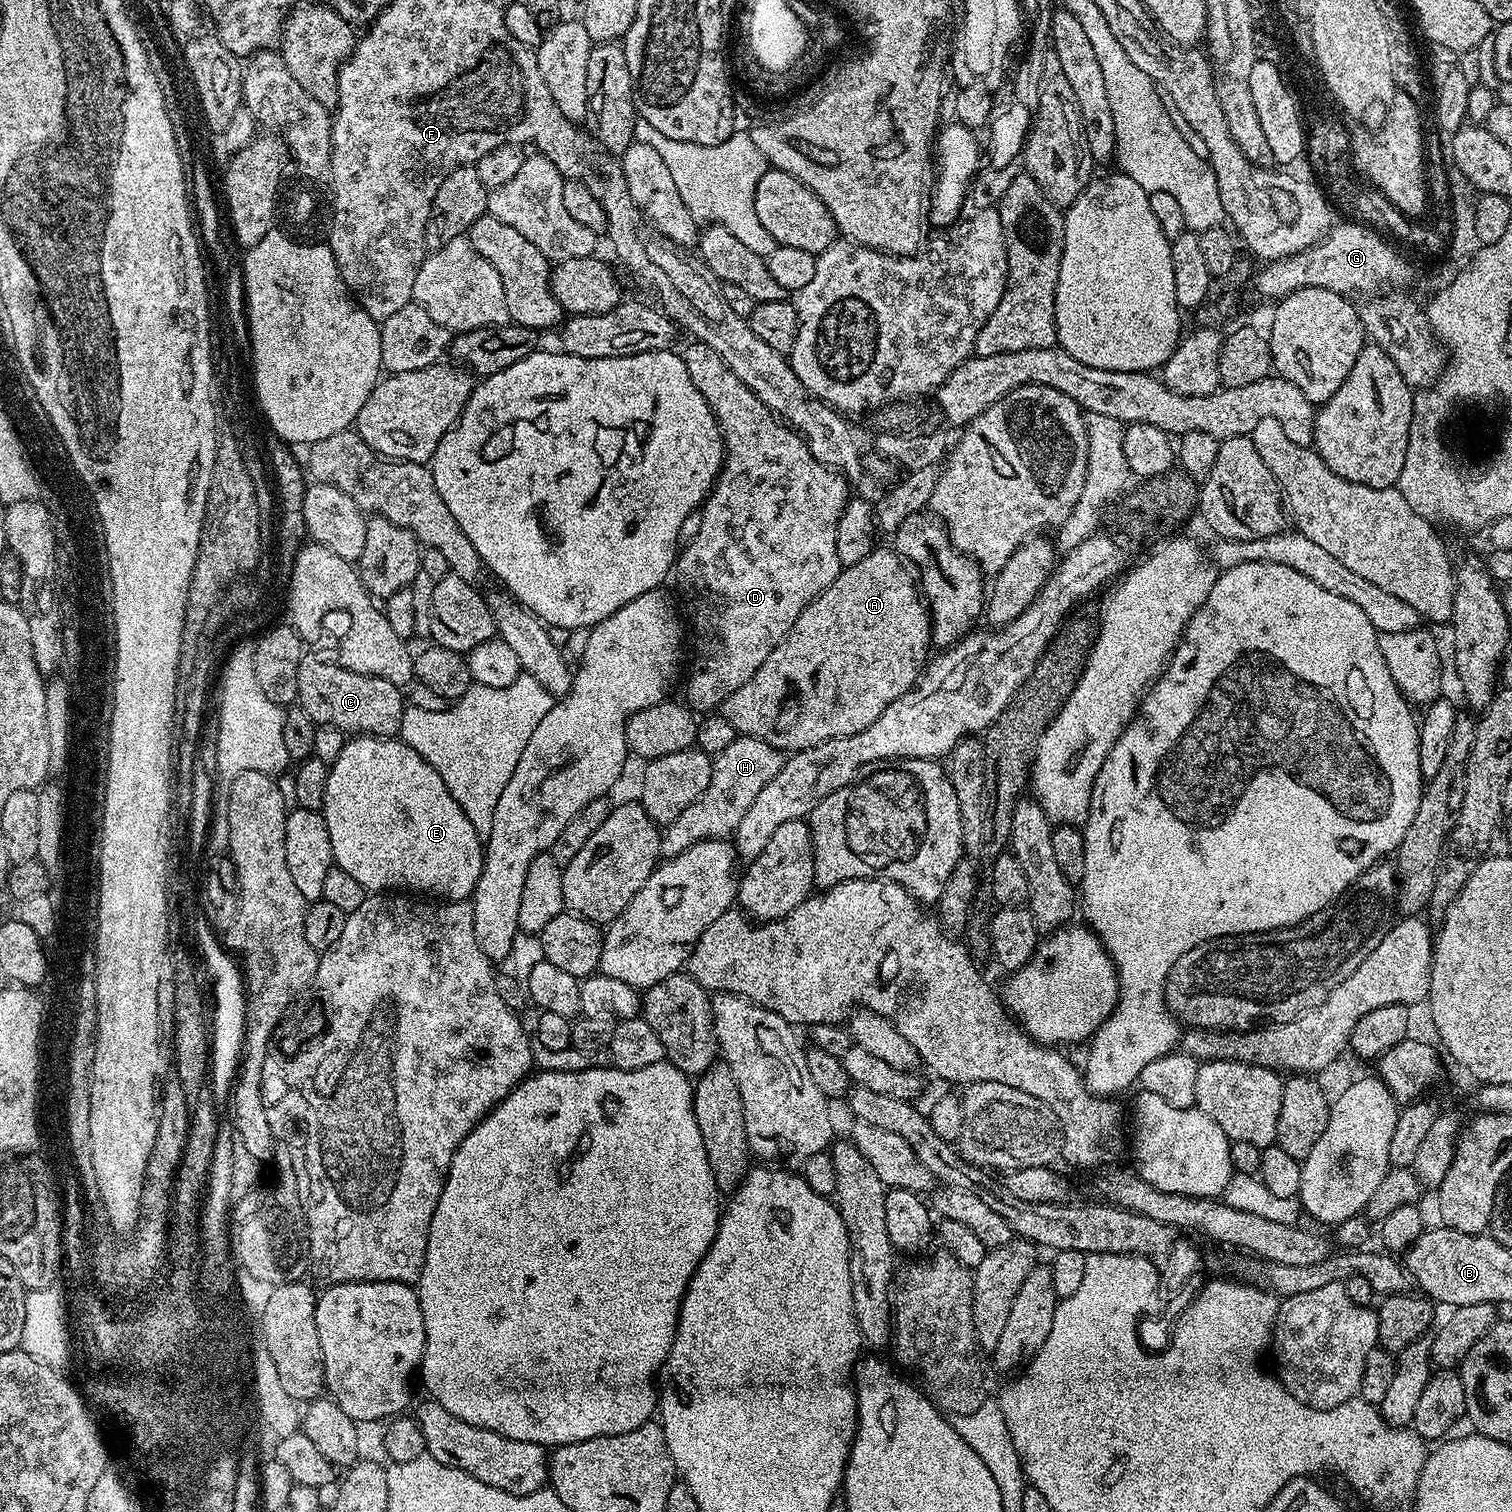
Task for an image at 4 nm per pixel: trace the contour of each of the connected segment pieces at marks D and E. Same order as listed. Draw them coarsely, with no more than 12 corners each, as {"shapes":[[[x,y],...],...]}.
{"shapes":[[[710,346],[724,464],[679,549],[719,709],[838,578],[849,481]],[[349,739],[322,811],[369,893],[464,902],[484,865],[438,770]]]}

